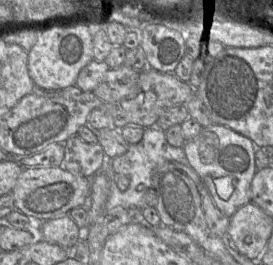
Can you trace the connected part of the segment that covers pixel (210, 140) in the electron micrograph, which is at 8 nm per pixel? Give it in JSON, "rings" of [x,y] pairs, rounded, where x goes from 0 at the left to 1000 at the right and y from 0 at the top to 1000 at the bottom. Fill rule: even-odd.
{"rings":[[[817,472],[740,479],[736,498],[670,547],[692,626],[744,683],[791,781],[835,823],[890,774],[919,762],[919,687],[938,653],[934,543],[905,517]]]}

